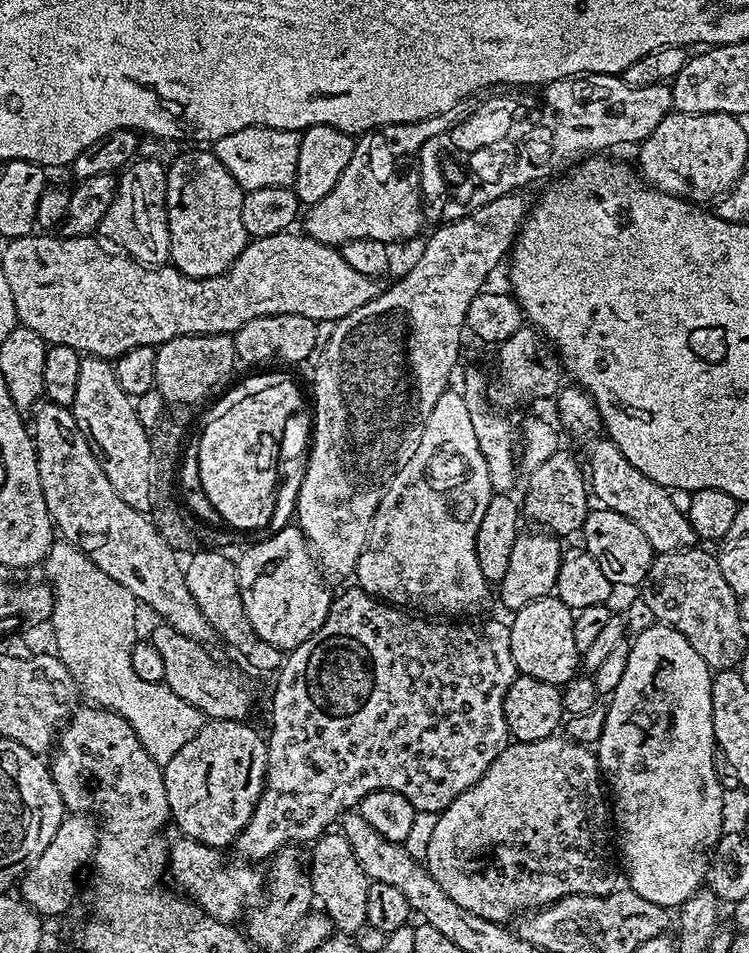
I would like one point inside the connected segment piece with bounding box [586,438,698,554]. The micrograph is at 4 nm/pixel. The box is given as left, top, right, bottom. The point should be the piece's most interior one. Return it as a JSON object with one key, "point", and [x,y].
{"point":[615,483]}

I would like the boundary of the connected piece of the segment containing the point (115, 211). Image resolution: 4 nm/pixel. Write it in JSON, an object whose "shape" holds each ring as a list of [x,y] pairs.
{"shape":[[[135,159],[127,168],[119,173],[116,182],[116,193],[110,202],[110,210],[106,210],[106,218],[102,218],[98,232],[105,241],[113,240],[121,253],[127,254],[139,264],[164,266],[170,257],[170,230],[168,229],[168,203],[166,202],[166,182],[168,174],[165,165],[149,160]]]}

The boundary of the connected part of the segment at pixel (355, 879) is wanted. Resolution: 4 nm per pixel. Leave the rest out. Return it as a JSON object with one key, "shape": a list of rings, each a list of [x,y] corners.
{"shape":[[[332,830],[311,845],[310,875],[312,877],[312,895],[319,907],[332,919],[333,929],[340,934],[353,934],[368,923],[367,894],[370,881],[367,874],[358,866],[350,842],[339,831]]]}

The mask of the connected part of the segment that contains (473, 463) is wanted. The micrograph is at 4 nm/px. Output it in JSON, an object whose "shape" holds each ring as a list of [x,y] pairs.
{"shape":[[[456,394],[445,395],[442,401],[442,412],[444,408],[444,416],[441,414],[433,414],[428,420],[428,424],[423,428],[420,444],[415,448],[414,454],[405,462],[402,467],[396,469],[391,482],[385,489],[383,498],[380,499],[379,508],[375,512],[374,522],[371,526],[371,534],[368,537],[368,547],[364,549],[362,555],[356,563],[356,571],[354,578],[357,580],[357,587],[363,589],[368,595],[381,599],[385,603],[394,604],[397,607],[420,606],[426,610],[434,612],[442,612],[444,614],[458,614],[472,611],[484,605],[490,594],[490,588],[485,575],[479,569],[477,560],[477,534],[478,528],[482,524],[482,514],[486,514],[486,506],[490,506],[490,498],[494,495],[490,486],[490,474],[486,474],[486,462],[482,459],[482,450],[478,450],[478,437],[474,434],[474,425],[470,423],[470,410],[466,410],[466,402],[463,395]]]}

